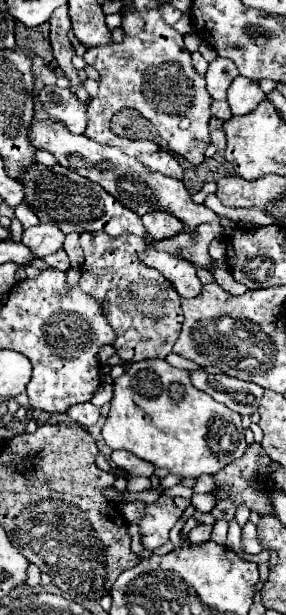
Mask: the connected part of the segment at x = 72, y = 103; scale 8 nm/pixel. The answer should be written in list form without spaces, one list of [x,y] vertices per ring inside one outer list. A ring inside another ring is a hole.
[[[44,86],[38,94],[38,100],[42,102],[44,112],[48,112],[54,122],[64,124],[72,134],[84,134],[86,104],[78,102],[76,94],[72,94],[68,88]]]

